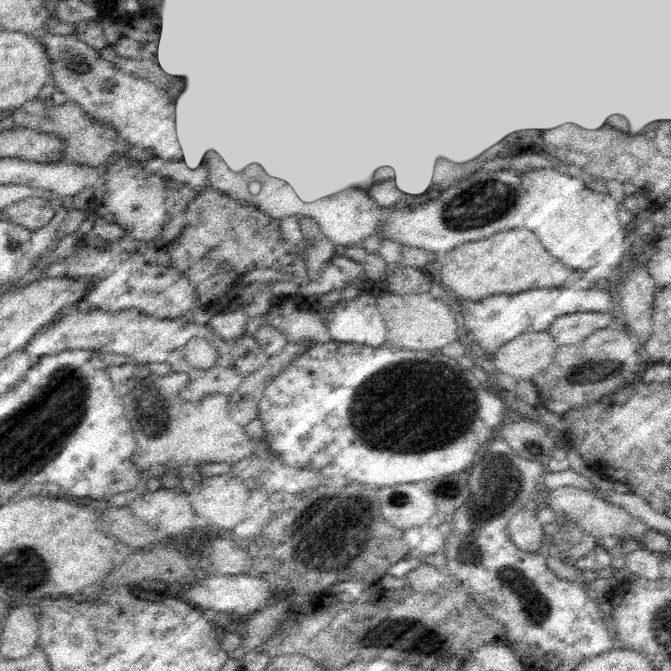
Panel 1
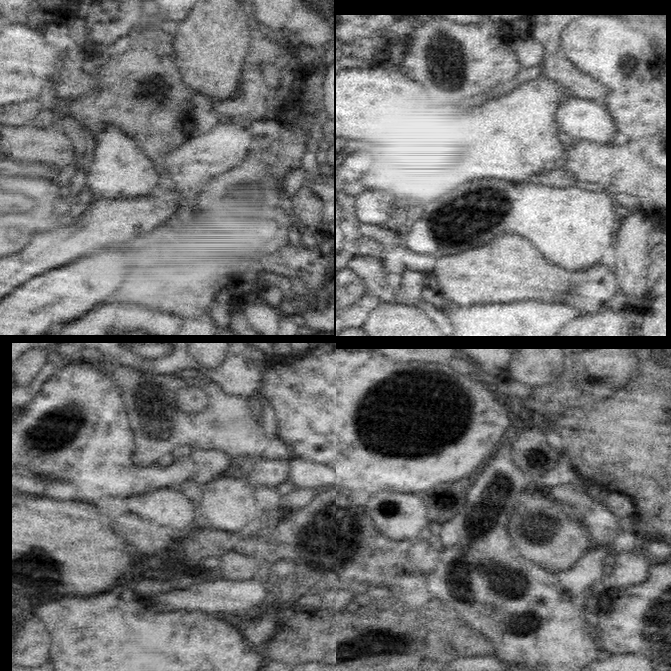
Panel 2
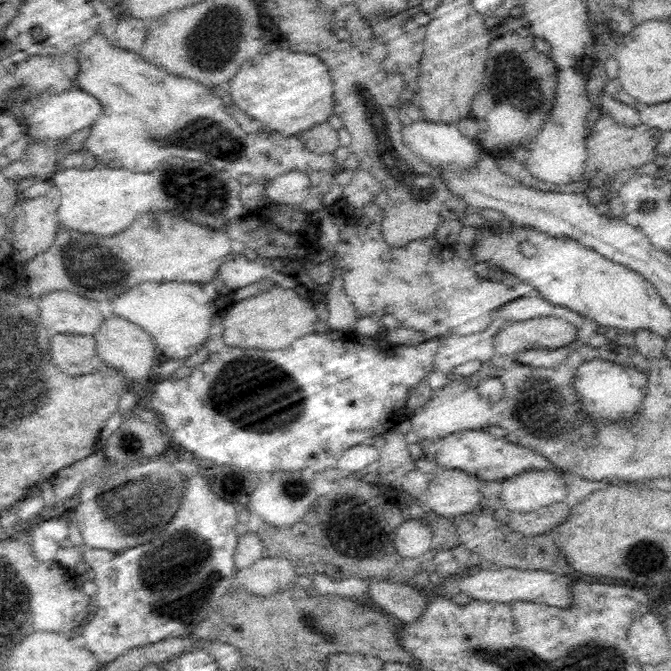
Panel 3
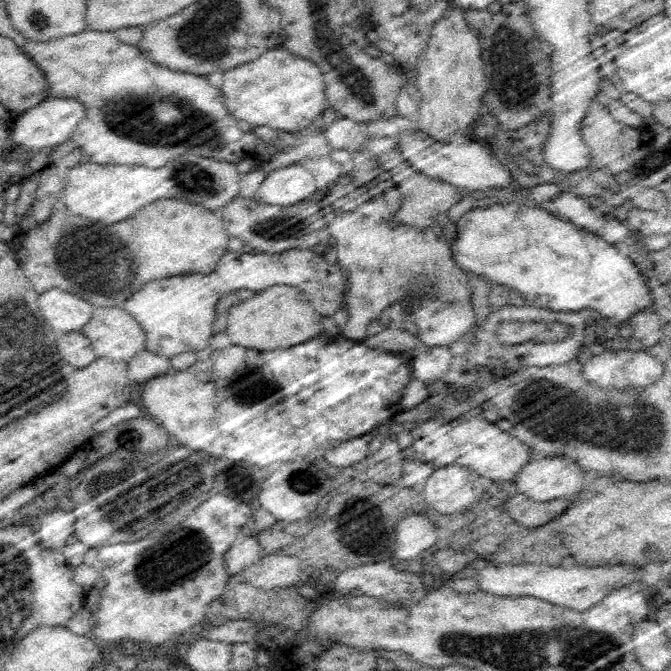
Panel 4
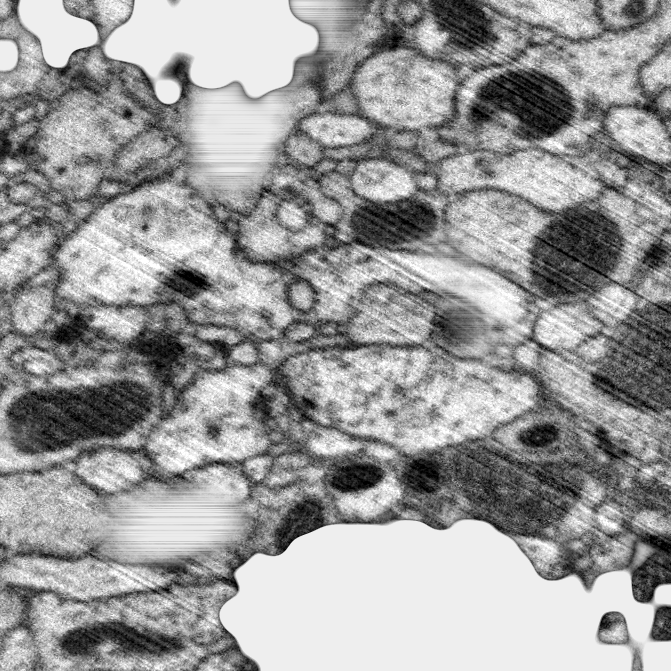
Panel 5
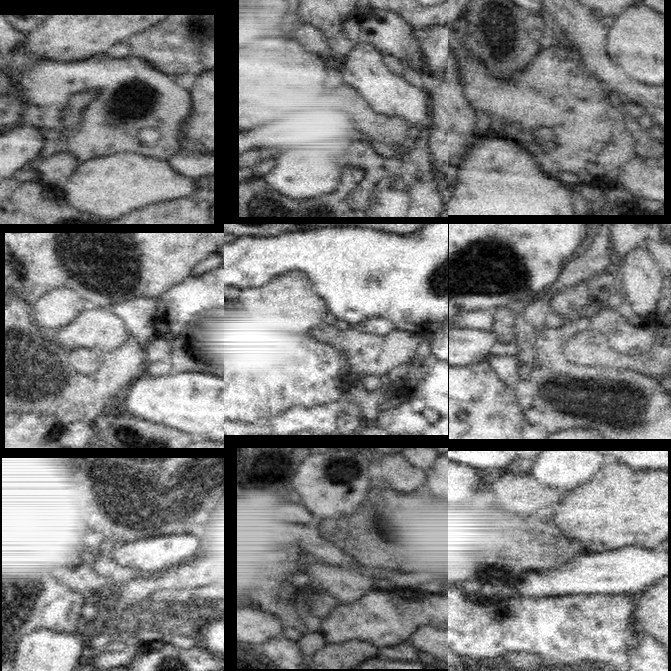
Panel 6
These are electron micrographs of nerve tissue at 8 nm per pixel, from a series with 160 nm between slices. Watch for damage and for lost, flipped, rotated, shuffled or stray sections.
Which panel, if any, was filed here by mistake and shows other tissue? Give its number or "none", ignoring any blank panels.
none

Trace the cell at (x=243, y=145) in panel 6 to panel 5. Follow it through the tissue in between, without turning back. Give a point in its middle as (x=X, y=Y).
(x=331, y=130)

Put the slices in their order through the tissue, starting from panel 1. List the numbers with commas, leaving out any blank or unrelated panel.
1, 2, 3, 4, 5, 6

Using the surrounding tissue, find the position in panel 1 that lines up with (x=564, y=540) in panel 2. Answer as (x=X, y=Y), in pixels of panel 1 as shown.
(x=564, y=527)

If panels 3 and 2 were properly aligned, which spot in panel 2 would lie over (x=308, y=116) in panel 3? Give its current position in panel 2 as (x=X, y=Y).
(x=356, y=131)

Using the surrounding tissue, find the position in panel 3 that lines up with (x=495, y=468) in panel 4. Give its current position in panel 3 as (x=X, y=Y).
(x=495, y=468)

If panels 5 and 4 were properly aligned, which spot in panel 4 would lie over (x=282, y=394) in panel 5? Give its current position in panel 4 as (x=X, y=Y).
(x=388, y=394)

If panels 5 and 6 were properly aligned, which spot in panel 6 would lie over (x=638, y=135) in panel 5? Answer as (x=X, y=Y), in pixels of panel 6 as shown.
(x=22, y=150)

